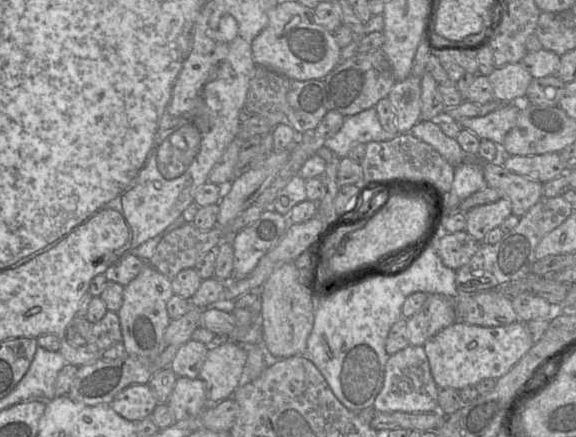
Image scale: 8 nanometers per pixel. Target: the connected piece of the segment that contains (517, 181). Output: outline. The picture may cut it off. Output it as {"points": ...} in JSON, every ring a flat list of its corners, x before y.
{"points":[[482,161,482,169,487,186,510,200,512,214,519,218,543,197,542,183,509,172,500,161]]}

